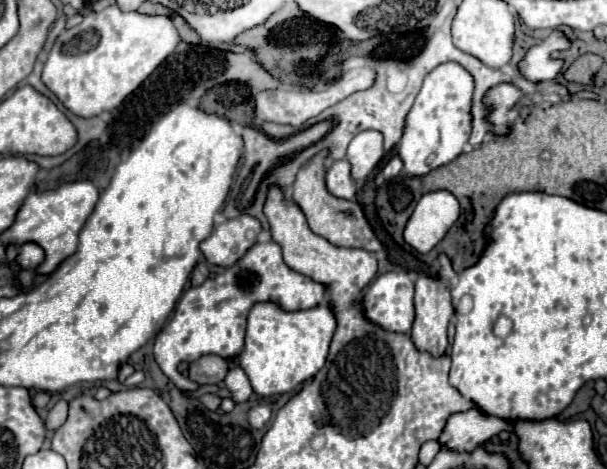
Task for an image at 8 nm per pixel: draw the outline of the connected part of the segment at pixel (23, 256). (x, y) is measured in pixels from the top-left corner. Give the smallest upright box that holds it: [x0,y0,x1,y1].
[19,244,43,268]

